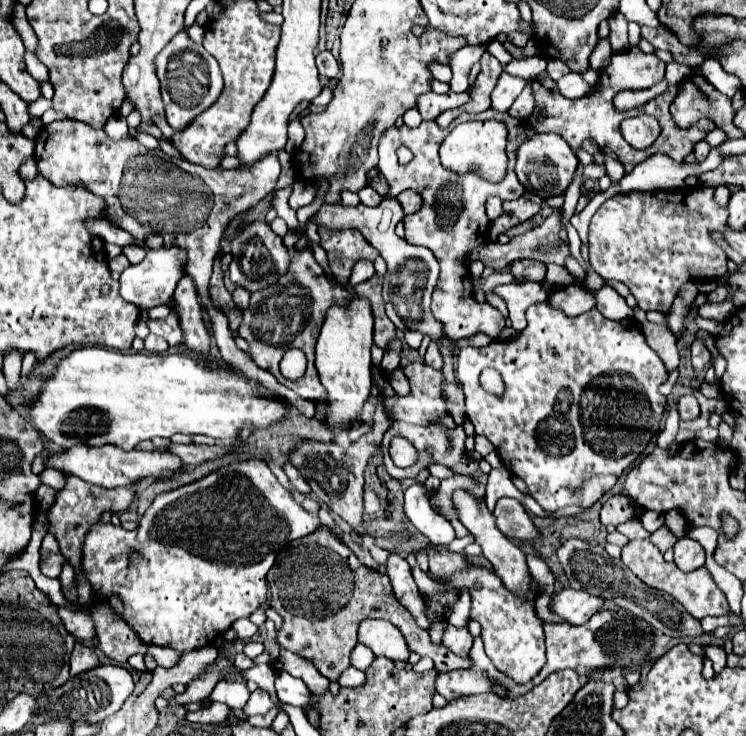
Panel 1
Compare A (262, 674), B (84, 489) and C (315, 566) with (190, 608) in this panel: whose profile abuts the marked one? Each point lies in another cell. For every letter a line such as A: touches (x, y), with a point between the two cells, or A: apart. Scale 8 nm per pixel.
A: apart
B: touches (82, 563)
C: touches (283, 548)

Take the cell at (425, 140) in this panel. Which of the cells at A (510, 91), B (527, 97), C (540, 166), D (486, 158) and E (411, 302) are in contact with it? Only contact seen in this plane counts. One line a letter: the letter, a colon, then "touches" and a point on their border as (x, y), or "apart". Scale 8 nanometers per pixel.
A: touches (498, 111)
B: touches (516, 118)
C: touches (516, 163)
D: touches (474, 172)
E: touches (434, 287)

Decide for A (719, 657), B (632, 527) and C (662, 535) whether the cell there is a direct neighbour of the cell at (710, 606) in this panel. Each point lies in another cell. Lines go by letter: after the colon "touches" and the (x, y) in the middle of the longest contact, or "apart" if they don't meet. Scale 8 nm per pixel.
A: apart
B: touches (639, 538)
C: touches (655, 545)

